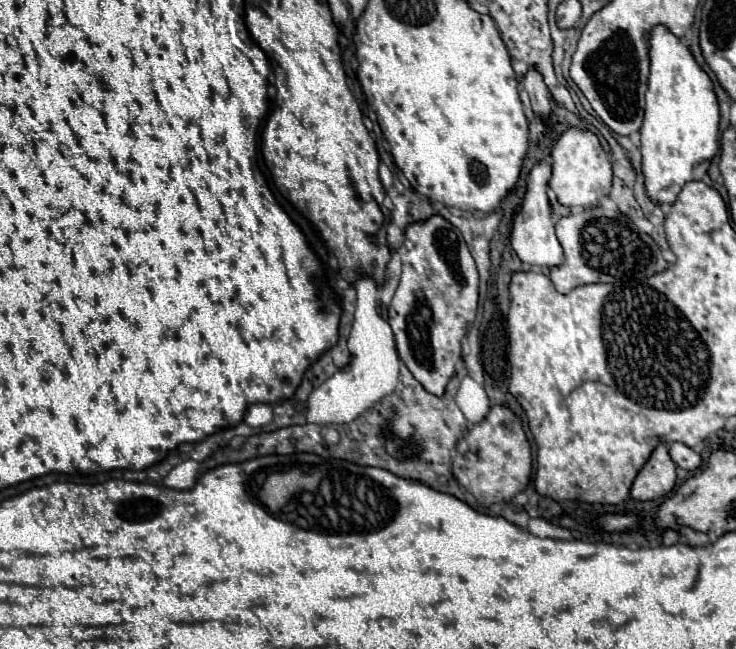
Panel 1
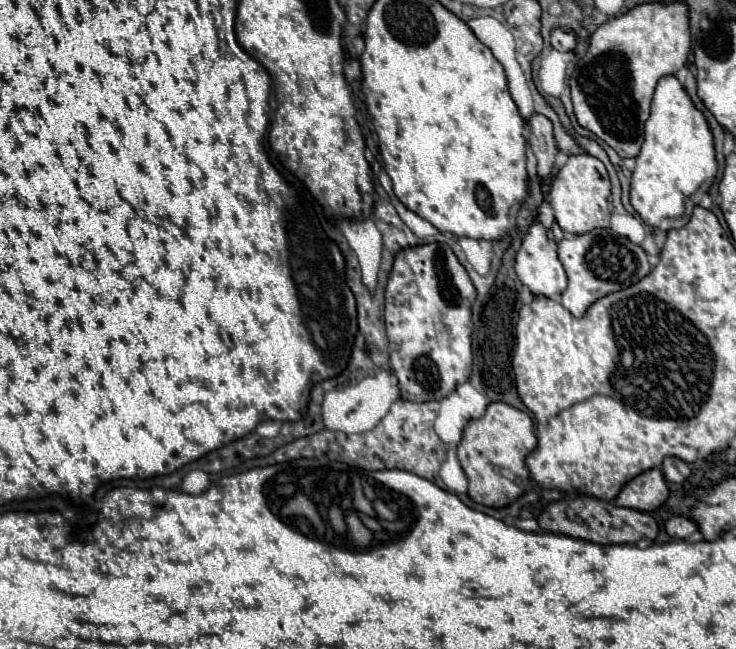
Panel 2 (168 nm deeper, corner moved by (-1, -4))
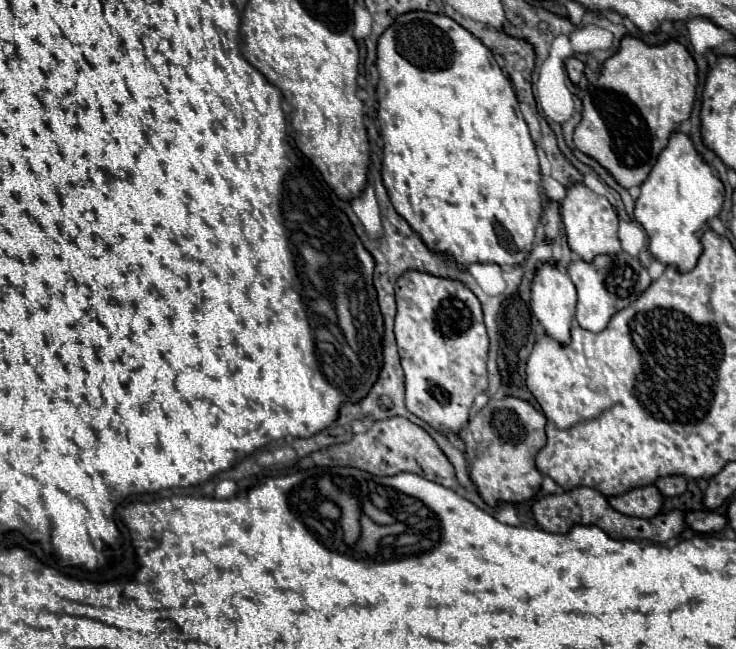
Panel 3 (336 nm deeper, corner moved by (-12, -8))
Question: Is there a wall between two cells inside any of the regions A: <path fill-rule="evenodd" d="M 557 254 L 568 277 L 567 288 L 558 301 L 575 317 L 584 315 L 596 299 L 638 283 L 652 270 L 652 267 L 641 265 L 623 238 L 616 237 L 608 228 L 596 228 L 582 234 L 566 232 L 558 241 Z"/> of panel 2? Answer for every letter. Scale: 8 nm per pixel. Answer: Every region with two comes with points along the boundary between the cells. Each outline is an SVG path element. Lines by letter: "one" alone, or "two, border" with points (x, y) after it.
A: one

